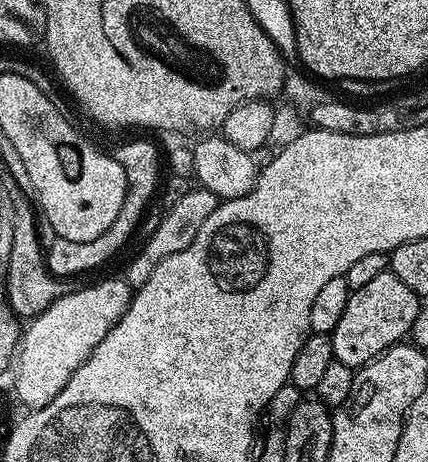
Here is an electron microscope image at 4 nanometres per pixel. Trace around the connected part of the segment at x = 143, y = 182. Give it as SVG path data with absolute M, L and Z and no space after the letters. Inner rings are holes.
M131 140L128 144L119 144L113 149L115 161L125 170L127 189L125 202L121 202L121 210L117 218L113 218L113 226L101 234L101 238L93 238L93 242L69 242L69 238L55 236L52 244L45 248L47 268L60 278L72 278L82 272L91 272L102 264L107 264L127 243L135 232L135 227L143 220L143 211L147 203L155 196L155 187L159 184L159 162L161 166L161 152L154 148L147 140Z

